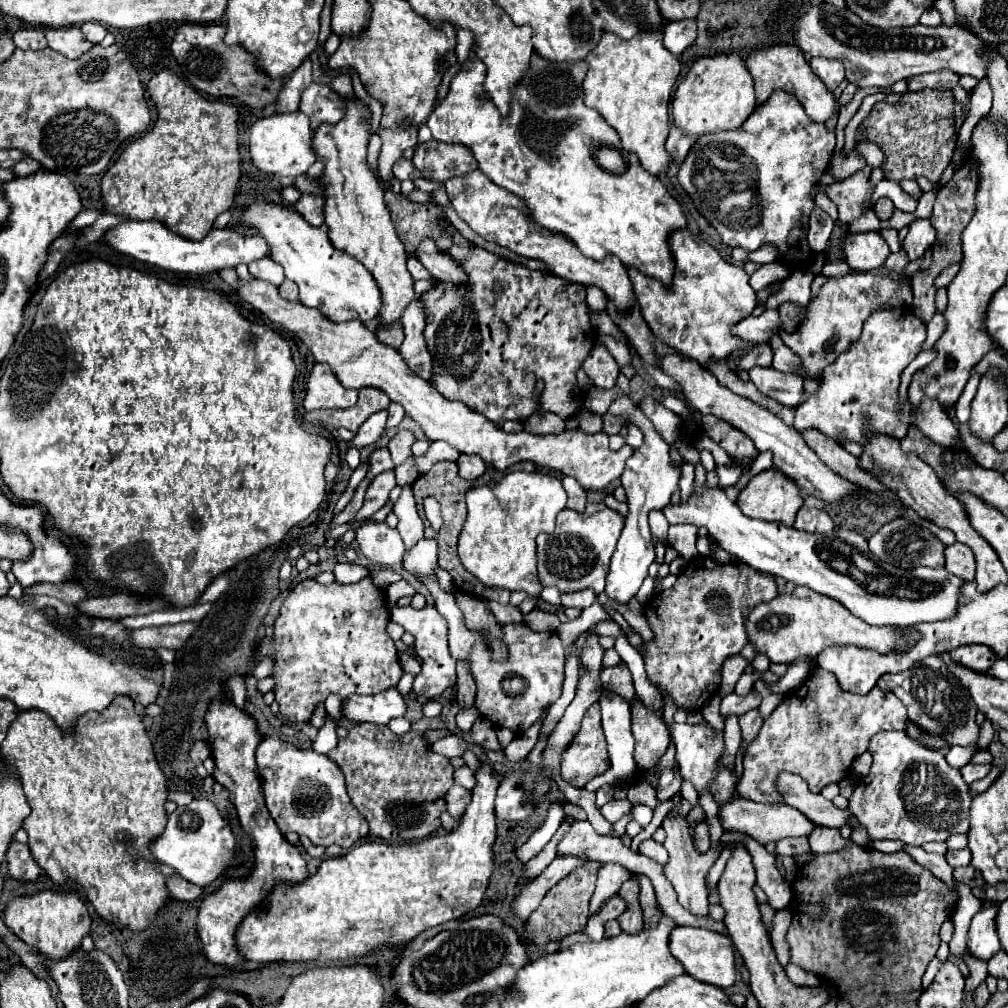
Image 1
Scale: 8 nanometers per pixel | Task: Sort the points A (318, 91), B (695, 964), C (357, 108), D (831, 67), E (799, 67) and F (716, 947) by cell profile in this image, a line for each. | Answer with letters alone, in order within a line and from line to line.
A
B F
C
D
E

